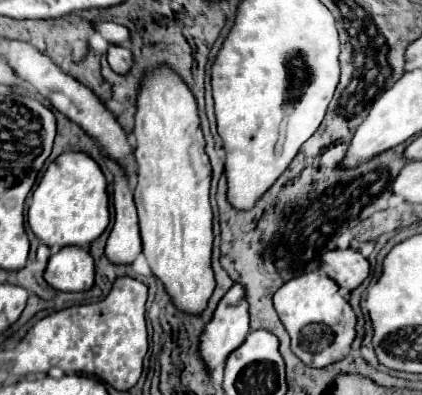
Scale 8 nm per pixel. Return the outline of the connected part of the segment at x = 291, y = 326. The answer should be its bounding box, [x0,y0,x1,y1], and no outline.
[273,273,357,367]

